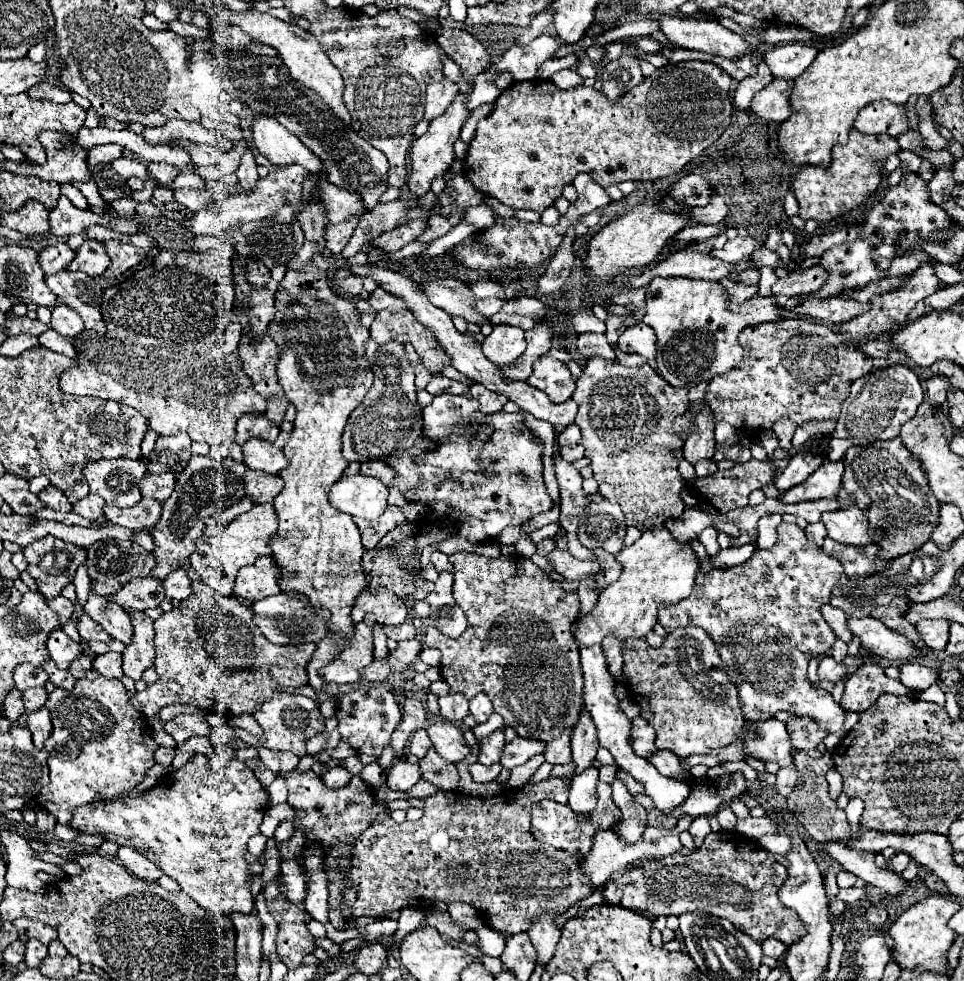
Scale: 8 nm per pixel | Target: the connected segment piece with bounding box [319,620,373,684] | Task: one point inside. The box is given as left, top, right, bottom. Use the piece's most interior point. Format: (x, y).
(347, 668)

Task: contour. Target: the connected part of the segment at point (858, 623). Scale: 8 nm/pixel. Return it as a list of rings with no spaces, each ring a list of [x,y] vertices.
[[[847,618],[847,626],[853,636],[861,638],[865,652],[887,660],[911,660],[917,658],[917,648],[901,634],[889,630],[875,618]]]

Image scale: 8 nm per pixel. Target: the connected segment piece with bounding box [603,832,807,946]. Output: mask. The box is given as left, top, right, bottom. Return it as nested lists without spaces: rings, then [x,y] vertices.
[[[711,832],[695,854],[673,854],[669,858],[643,862],[621,876],[613,876],[613,880],[603,886],[603,896],[611,906],[647,910],[655,916],[679,916],[691,910],[705,910],[711,916],[729,920],[737,930],[751,934],[757,942],[777,938],[785,946],[791,946],[803,938],[807,926],[803,926],[796,912],[786,908],[777,898],[777,890],[786,879],[786,867],[769,862],[765,850],[755,846],[753,840],[739,834],[723,836]]]

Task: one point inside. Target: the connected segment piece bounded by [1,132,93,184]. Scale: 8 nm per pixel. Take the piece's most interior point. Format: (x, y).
(65, 160)

